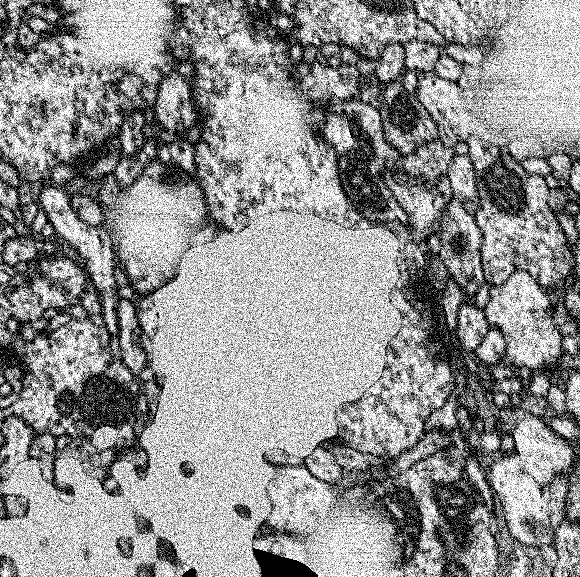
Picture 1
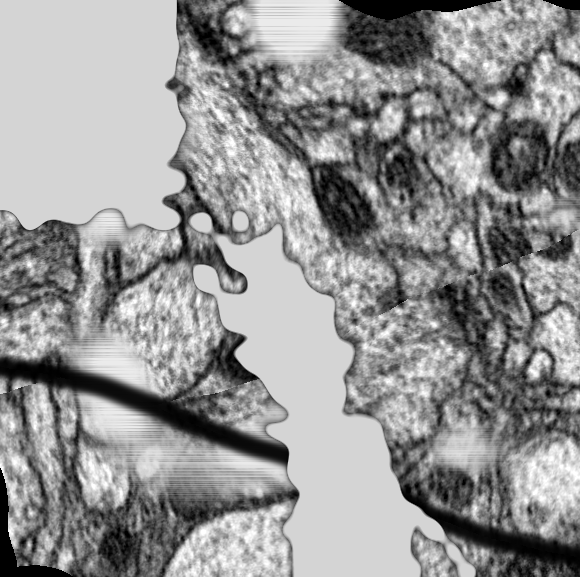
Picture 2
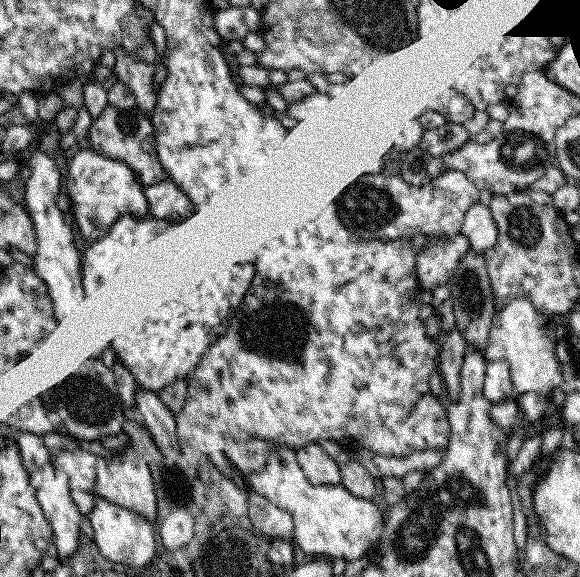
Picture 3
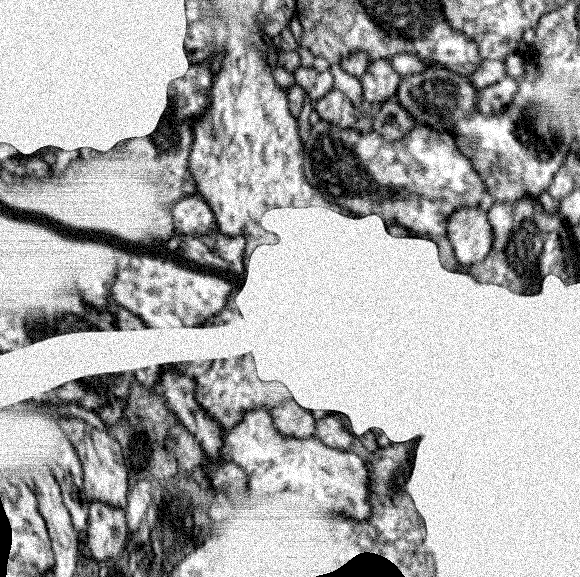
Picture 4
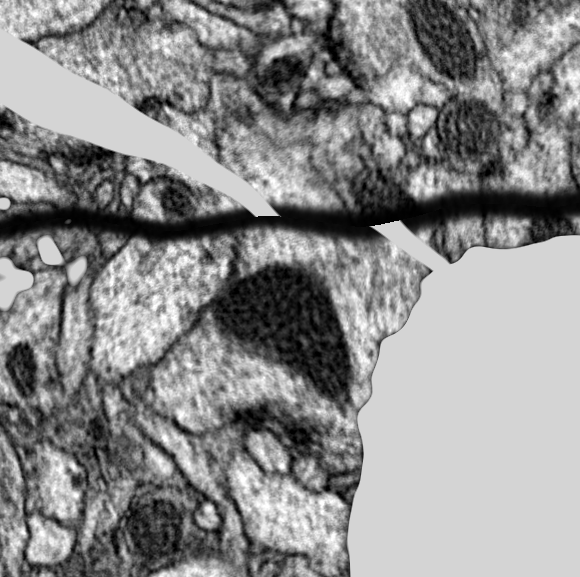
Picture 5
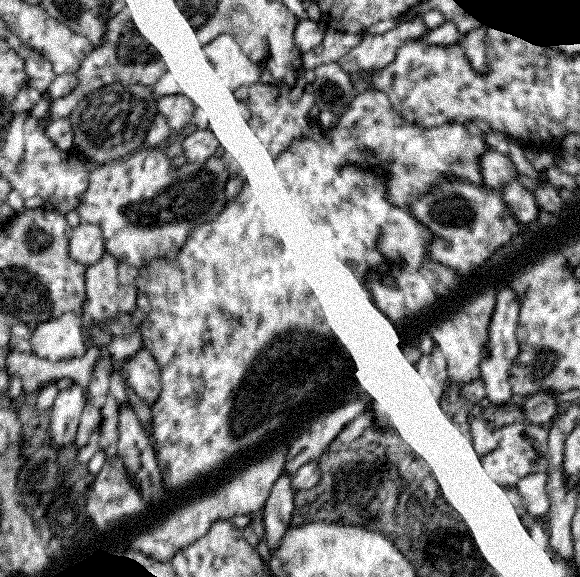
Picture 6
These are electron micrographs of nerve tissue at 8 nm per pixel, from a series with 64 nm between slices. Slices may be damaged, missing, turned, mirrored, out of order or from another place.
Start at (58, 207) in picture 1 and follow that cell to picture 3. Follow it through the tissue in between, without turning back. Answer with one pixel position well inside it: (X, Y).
(58, 264)

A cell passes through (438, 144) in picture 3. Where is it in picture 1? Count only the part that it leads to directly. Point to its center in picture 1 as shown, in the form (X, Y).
(410, 79)

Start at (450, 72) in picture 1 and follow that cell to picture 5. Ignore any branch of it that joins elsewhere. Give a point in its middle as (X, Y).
(517, 103)

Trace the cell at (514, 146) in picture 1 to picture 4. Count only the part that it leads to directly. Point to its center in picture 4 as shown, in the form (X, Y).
(573, 175)

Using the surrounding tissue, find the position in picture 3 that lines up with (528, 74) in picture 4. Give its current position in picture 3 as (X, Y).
(513, 118)

